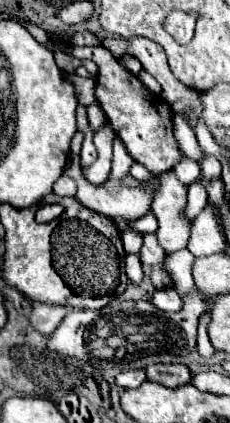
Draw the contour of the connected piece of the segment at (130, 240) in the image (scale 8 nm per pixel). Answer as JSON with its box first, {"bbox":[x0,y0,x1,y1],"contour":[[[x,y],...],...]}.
{"bbox":[123,232,141,254],"contour":[[[125,232],[123,236],[123,248],[125,248],[125,252],[127,254],[137,254],[139,252],[139,248],[141,248],[141,234],[137,234],[137,232]]]}

